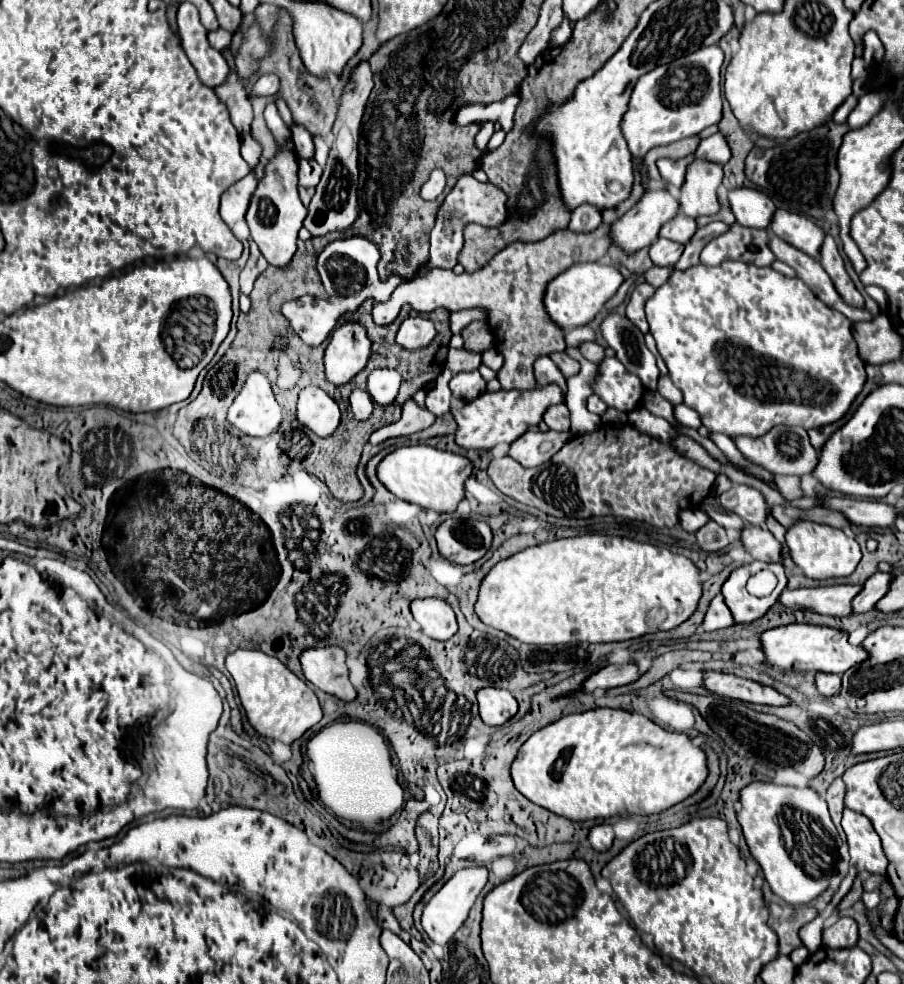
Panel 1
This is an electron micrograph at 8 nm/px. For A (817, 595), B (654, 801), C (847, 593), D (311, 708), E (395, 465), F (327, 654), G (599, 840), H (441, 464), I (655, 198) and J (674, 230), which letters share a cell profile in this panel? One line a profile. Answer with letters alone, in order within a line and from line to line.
A C
B
D
E H
F
G
I
J

